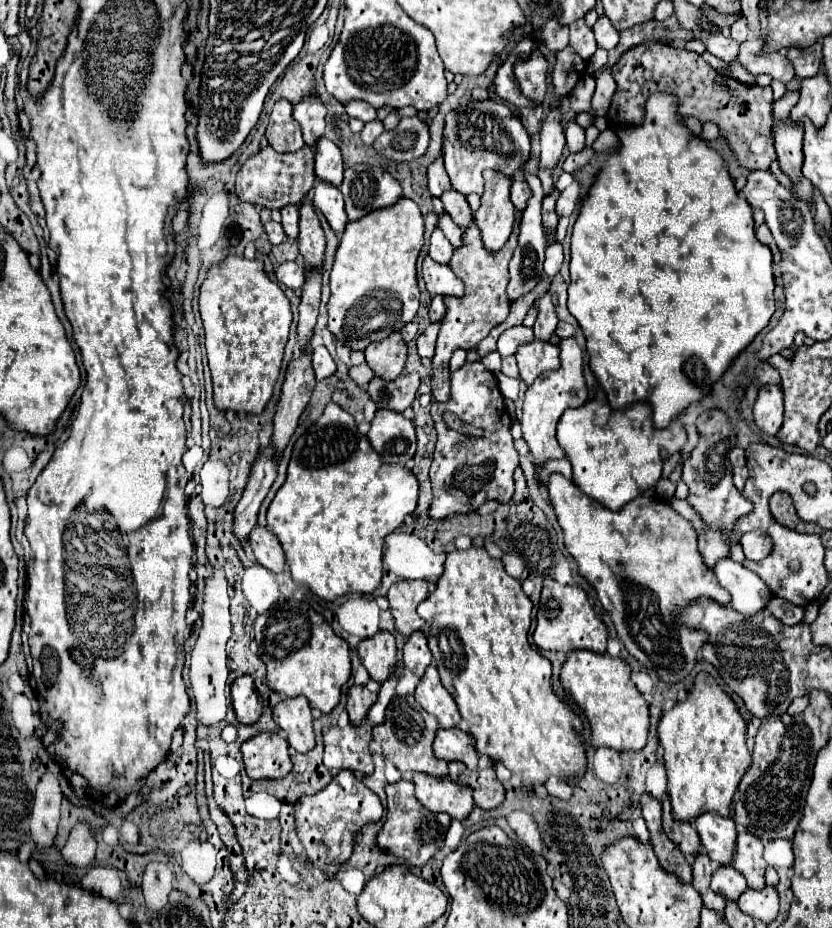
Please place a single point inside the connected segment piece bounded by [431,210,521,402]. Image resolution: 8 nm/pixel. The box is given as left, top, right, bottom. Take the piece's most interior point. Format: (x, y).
(468, 320)

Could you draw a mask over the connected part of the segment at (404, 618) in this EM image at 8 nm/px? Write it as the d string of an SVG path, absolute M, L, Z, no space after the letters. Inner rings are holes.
M403 580L389 588L389 608L401 634L411 636L417 630L423 630L423 620L419 618L415 608L427 598L427 594L429 586L425 580Z

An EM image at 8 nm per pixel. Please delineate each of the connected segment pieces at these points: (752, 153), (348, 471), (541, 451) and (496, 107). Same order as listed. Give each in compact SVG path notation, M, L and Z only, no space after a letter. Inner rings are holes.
M655 38L629 48L613 66L617 92L613 96L607 122L613 130L643 124L645 102L655 92L677 96L681 116L695 116L699 122L715 122L727 146L747 170L769 170L777 158L771 138L773 124L773 90L771 86L745 86L735 78L719 76L711 66L697 58L695 52L663 44Z
M329 404L323 416L295 442L285 484L277 490L267 510L267 528L279 538L291 578L305 584L323 600L345 594L367 594L379 588L383 568L383 538L403 524L405 514L417 506L417 478L403 464L383 464L367 436L357 432L355 420L337 404Z
M561 338L559 342L561 350L561 366L551 372L543 372L539 380L535 380L527 392L525 392L525 402L523 402L523 416L521 416L521 426L523 426L523 440L529 444L533 456L535 456L535 466L539 468L541 462L549 458L563 458L565 452L559 446L555 438L555 428L561 418L561 414L567 408L579 408L587 402L587 386L583 382L583 350L579 348L575 338Z
M495 100L471 102L465 110L449 112L443 132L443 158L451 184L461 194L483 194L483 170L491 168L513 176L529 158L529 134L511 110Z

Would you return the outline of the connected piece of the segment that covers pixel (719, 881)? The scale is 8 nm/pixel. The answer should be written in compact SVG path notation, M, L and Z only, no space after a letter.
M719 866L713 872L713 880L711 880L711 888L719 894L723 894L727 900L737 900L741 896L741 892L747 888L747 880L743 880L741 872L735 872L735 868L727 866Z

